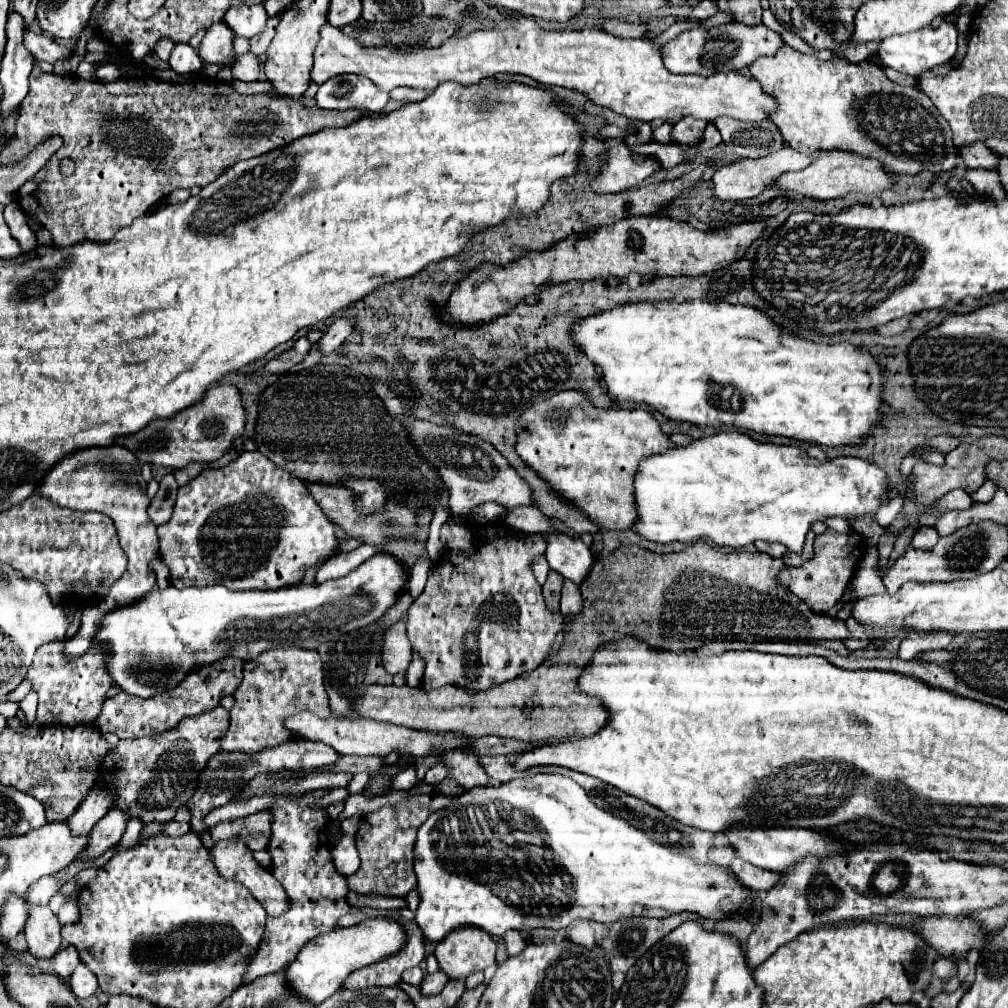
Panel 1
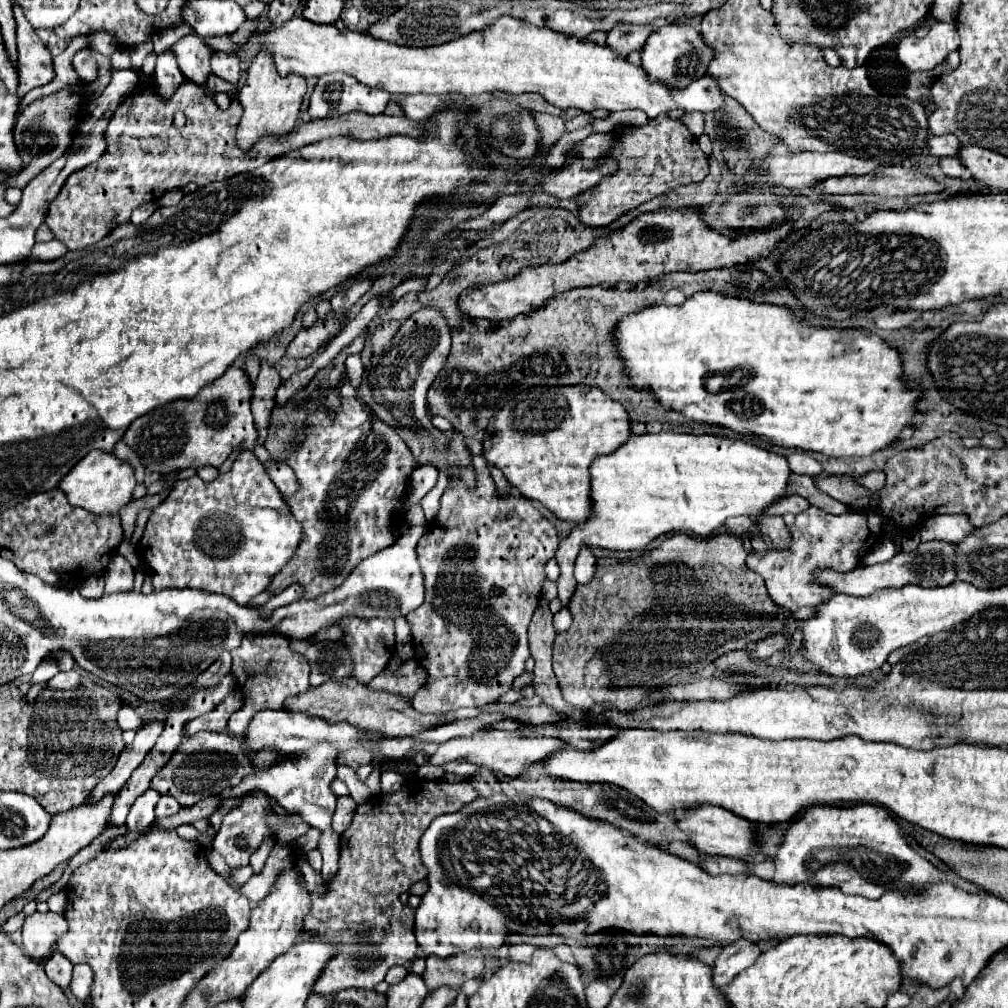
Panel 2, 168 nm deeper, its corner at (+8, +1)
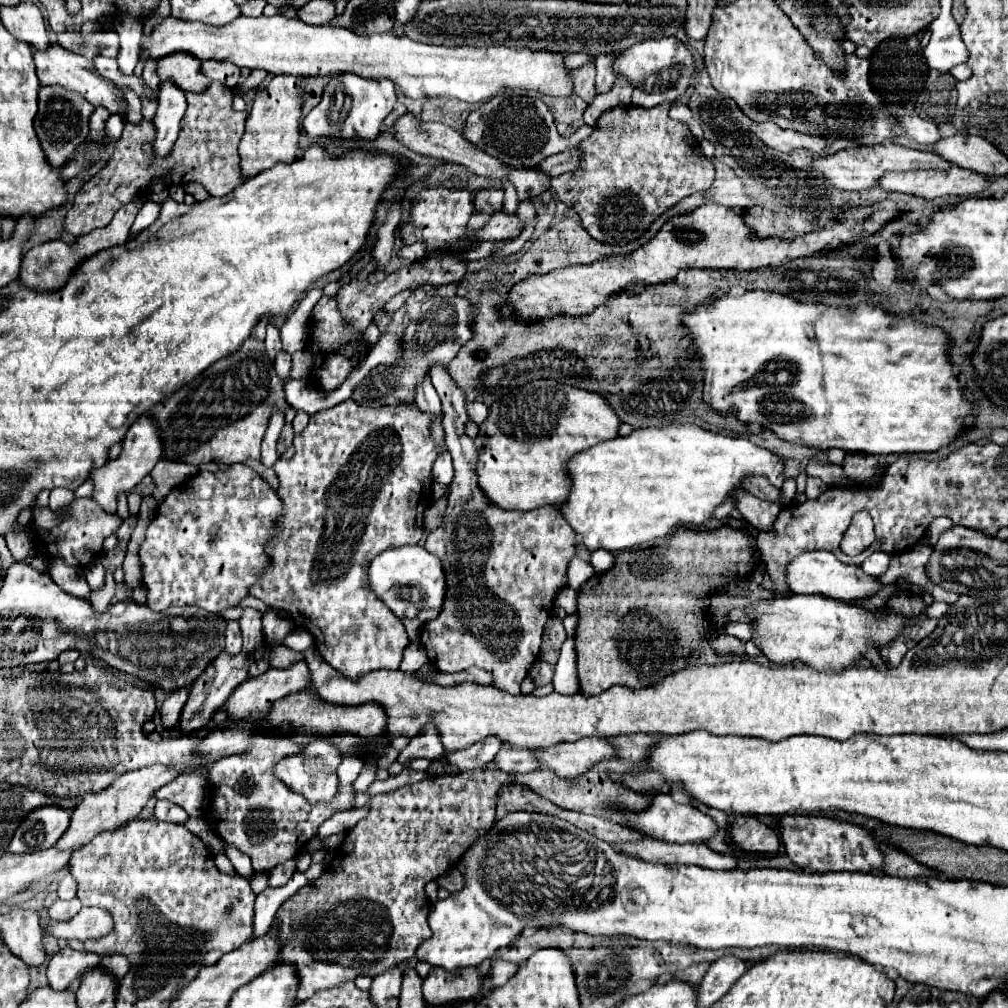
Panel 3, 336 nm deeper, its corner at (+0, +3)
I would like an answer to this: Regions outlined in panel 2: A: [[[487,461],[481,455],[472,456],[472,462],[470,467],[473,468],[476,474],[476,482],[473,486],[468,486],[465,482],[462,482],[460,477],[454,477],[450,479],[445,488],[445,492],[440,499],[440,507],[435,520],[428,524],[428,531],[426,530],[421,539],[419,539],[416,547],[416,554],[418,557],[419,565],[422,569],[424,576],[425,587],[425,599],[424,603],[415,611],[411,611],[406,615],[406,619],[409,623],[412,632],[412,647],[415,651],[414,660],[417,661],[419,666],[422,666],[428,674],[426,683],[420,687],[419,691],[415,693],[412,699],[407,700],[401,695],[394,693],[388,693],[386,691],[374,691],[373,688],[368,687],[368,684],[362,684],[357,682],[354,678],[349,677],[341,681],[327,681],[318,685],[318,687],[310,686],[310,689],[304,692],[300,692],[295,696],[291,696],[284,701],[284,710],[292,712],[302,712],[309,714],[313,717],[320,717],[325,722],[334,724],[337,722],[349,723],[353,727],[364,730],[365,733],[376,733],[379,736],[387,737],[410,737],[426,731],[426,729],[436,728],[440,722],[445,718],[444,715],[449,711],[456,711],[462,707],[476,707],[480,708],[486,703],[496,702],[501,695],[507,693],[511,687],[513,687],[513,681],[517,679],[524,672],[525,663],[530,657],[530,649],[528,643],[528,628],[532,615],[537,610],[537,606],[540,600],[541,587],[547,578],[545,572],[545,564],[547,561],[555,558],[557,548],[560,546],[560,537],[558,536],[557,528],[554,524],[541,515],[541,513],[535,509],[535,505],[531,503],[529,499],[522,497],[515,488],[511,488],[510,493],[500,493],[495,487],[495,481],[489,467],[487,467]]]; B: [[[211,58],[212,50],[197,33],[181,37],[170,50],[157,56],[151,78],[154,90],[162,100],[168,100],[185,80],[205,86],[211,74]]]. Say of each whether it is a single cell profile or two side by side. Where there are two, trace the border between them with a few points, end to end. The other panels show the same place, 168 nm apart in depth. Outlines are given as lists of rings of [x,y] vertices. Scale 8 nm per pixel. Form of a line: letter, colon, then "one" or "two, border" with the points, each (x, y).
A: two, border (410, 700), (410, 704), (417, 711), (443, 715)
B: two, border (169, 50), (172, 52), (180, 73), (185, 79)

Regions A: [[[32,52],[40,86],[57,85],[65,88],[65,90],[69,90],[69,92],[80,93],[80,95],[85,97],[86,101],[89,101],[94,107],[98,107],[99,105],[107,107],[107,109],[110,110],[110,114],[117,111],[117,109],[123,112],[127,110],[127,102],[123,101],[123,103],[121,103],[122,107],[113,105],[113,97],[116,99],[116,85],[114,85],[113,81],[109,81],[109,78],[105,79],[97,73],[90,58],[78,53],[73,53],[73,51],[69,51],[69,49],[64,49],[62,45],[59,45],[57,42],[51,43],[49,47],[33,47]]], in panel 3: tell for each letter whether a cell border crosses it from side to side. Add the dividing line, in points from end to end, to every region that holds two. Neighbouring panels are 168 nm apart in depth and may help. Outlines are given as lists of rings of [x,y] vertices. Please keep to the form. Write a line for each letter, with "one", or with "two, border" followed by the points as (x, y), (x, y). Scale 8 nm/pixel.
A: one

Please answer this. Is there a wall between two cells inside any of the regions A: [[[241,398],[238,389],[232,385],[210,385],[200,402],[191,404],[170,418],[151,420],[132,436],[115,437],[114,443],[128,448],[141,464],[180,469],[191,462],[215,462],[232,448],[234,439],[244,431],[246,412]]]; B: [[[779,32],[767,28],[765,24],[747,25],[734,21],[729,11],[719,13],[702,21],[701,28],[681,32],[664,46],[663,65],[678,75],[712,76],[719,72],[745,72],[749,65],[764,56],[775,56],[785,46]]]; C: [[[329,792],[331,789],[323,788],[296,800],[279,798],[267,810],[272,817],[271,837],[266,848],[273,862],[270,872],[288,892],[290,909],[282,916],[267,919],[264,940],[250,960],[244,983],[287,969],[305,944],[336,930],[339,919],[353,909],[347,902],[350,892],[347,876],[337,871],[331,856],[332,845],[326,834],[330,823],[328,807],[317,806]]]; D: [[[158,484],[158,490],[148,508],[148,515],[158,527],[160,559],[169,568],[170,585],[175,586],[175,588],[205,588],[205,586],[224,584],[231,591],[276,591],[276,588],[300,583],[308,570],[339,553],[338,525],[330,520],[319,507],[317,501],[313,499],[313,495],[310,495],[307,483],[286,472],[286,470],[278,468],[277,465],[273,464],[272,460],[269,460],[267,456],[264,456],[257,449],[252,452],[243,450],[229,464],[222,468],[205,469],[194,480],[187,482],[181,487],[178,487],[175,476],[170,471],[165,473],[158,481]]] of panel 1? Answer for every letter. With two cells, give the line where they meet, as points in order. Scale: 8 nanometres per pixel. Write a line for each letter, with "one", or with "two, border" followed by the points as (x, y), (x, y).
A: one
B: two, border (732, 20), (718, 23), (708, 28), (702, 27)
C: one
D: two, border (178, 487), (171, 515), (167, 521), (158, 527)

